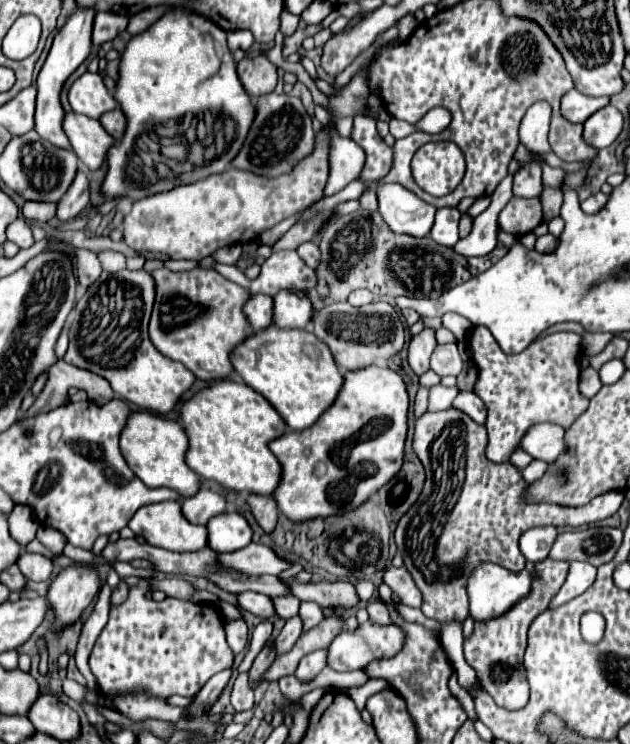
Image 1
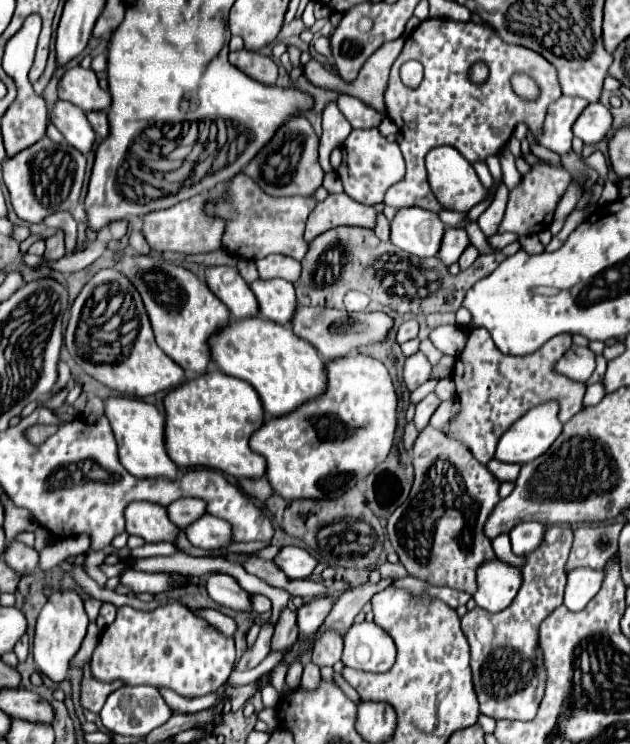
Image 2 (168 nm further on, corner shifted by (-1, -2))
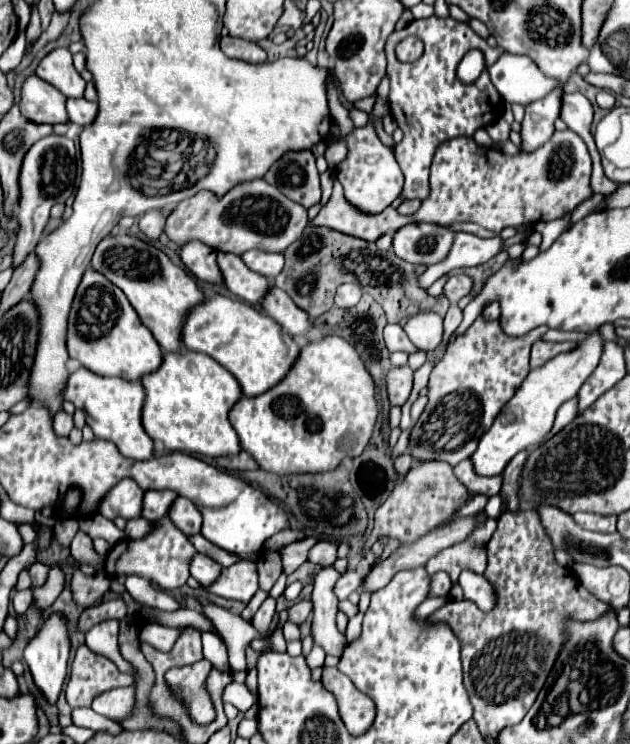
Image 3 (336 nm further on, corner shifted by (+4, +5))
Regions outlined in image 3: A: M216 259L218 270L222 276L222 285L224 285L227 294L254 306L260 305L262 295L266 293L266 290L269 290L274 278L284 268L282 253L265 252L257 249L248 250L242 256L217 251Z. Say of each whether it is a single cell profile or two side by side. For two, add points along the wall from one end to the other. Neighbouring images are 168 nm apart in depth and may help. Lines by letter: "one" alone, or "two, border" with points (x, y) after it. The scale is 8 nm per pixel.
A: two, border (239, 257), (254, 272), (266, 277), (271, 283)

